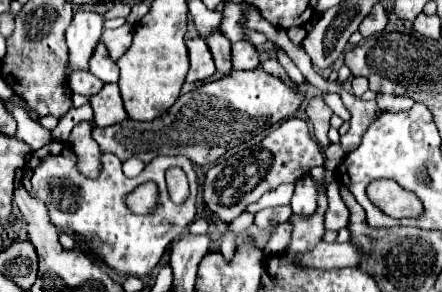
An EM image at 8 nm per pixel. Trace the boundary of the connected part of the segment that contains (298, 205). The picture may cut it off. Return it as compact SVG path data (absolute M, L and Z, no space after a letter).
M306 175L302 181L296 183L296 191L292 195L292 211L294 215L302 215L302 217L312 217L318 209L316 205L318 199L318 189L316 183L312 181L310 175Z

